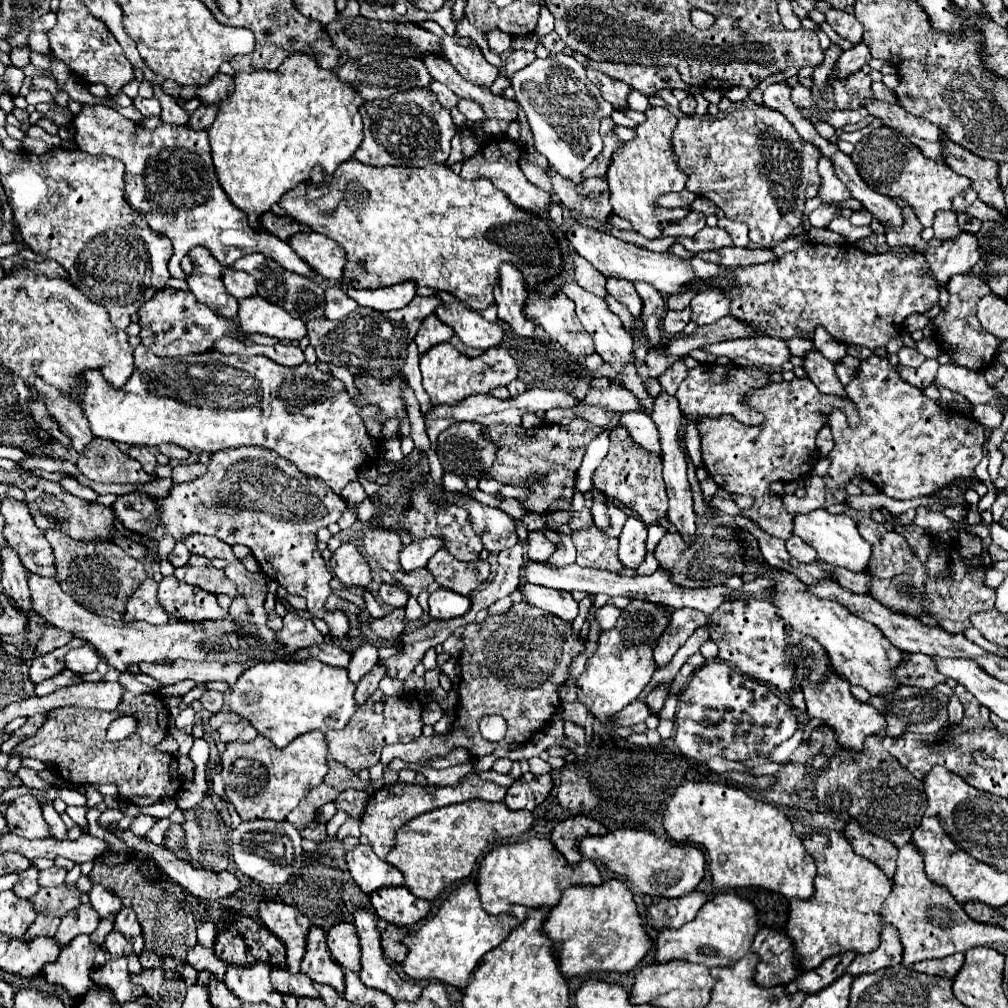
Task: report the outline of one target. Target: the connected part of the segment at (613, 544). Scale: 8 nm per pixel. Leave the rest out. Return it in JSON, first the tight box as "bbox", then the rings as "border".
{"bbox":[573,526,623,572],"border":[[[597,526],[573,532],[573,544],[577,548],[577,564],[587,568],[603,568],[609,572],[623,570],[617,558],[619,540],[607,536]]]}

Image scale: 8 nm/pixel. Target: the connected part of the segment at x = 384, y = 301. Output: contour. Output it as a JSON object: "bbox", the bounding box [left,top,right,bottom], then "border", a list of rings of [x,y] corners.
{"bbox":[345,282,417,312],"border":[[[401,282],[387,288],[375,288],[375,290],[347,290],[345,294],[351,296],[359,306],[367,306],[379,312],[387,310],[399,310],[407,306],[415,298],[417,286],[413,282]]]}

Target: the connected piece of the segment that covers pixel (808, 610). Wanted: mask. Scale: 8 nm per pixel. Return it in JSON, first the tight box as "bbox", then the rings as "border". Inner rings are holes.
{"bbox":[756,566,901,696],"border":[[[768,566],[756,577],[771,577],[775,580],[773,588],[773,604],[777,608],[779,618],[783,618],[795,630],[813,636],[827,650],[833,670],[843,676],[853,686],[865,688],[871,696],[885,694],[887,690],[897,688],[893,672],[901,662],[901,650],[895,648],[879,628],[857,618],[841,604],[830,600],[819,599],[812,595],[807,585],[801,582],[793,573]]]}

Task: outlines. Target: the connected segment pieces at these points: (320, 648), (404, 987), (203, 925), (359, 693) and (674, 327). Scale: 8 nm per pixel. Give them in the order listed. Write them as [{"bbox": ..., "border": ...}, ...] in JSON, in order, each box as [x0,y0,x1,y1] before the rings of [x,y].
[{"bbox":[293,644,351,668],"border":[[[315,644],[311,648],[305,648],[305,650],[299,650],[295,652],[293,660],[305,660],[305,658],[317,658],[319,662],[323,664],[329,664],[329,666],[335,666],[335,668],[347,668],[349,660],[351,660],[351,654],[347,654],[345,650],[341,650],[337,644]]]},{"bbox":[355,908,423,1002],"border":[[[361,908],[355,912],[355,928],[361,942],[361,974],[359,978],[367,988],[375,988],[379,992],[389,994],[393,1000],[403,1002],[415,1002],[421,996],[423,986],[413,984],[411,980],[403,980],[391,964],[387,964],[383,950],[381,950],[381,938],[375,924],[375,914],[367,908]]]},{"bbox":[197,918,217,948],"border":[[[203,918],[197,922],[197,942],[203,944],[203,948],[213,948],[217,936],[217,928],[215,924],[209,922],[209,918]]]},{"bbox":[355,666,385,706],"border":[[[375,666],[369,674],[365,674],[359,684],[357,684],[357,690],[355,690],[355,702],[357,706],[363,706],[367,702],[367,698],[377,690],[381,678],[385,676],[385,670],[381,666]]]},{"bbox":[661,308,691,334],"border":[[[685,308],[685,310],[681,310],[681,312],[667,312],[665,314],[665,318],[661,320],[661,328],[663,328],[663,332],[665,334],[679,334],[679,332],[683,332],[683,328],[689,324],[689,320],[691,320],[691,310],[689,308]]]}]

